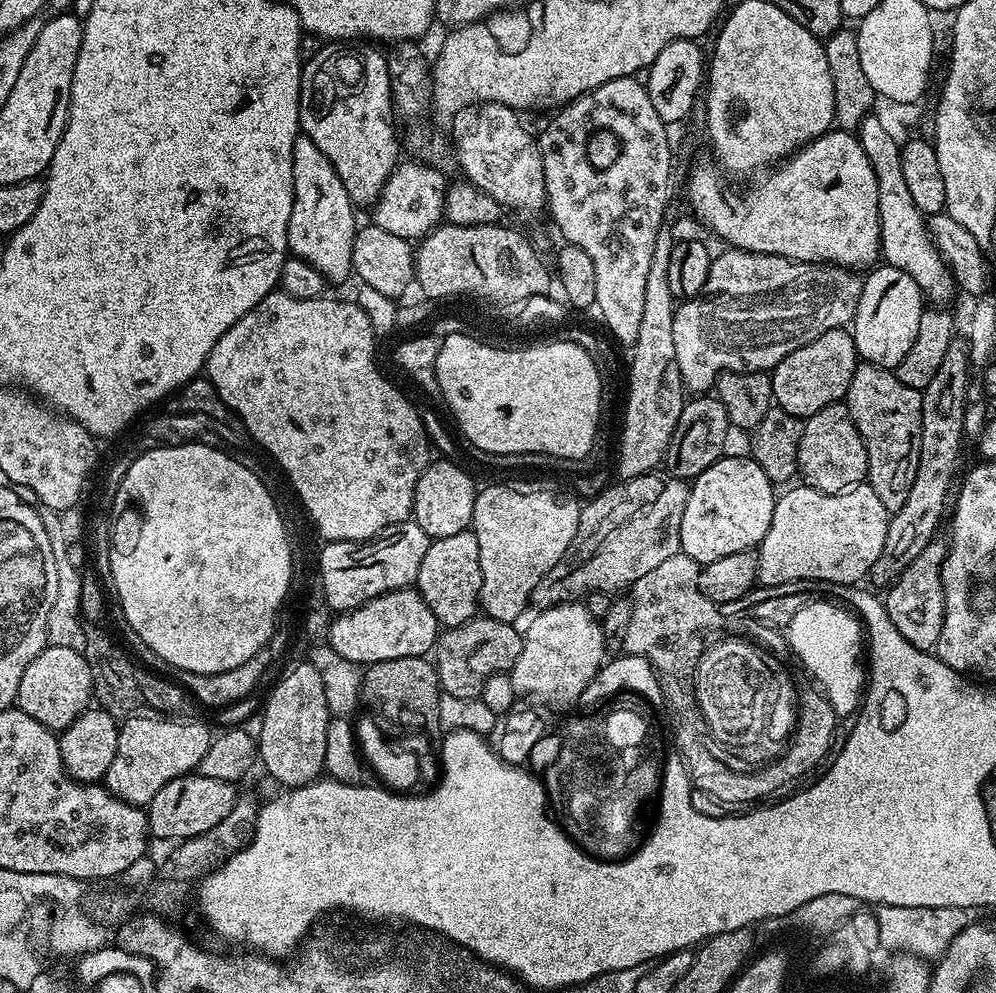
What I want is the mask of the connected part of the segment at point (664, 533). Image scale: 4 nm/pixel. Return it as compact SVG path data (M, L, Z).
M653 470L633 480L621 479L619 483L609 483L606 491L591 497L581 507L578 534L574 534L566 554L534 586L531 603L537 604L537 609L576 602L588 598L584 596L591 592L616 594L628 590L624 588L639 585L666 558L681 555L680 527L689 481Z

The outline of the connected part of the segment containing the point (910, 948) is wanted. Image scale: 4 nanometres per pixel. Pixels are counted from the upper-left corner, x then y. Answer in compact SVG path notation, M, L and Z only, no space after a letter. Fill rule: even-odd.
M879 905L874 912L877 925L877 943L889 952L906 952L921 959L937 960L944 956L950 944L970 923L967 909L960 907L886 906Z

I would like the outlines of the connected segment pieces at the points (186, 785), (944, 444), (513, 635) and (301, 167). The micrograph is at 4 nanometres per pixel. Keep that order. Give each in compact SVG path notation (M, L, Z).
M199 774L174 778L166 782L166 786L162 786L162 790L158 790L158 794L154 794L152 801L146 805L148 831L153 837L172 836L176 828L184 827L185 837L200 836L216 828L218 822L234 807L238 799L236 790L236 784L227 784L218 778L206 778Z
M953 339L946 358L938 366L930 386L920 393L922 398L922 450L918 454L918 474L914 474L914 486L902 506L902 510L891 513L886 530L886 542L878 562L874 562L870 580L880 590L887 589L926 550L926 546L937 535L936 526L944 510L944 502L949 501L952 479L956 476L956 466L960 462L960 443L965 443L963 430L964 403L967 401L967 388L970 383L968 345L963 339Z
M477 614L462 626L439 633L434 649L436 673L442 692L459 698L479 697L486 678L499 672L511 673L524 641L521 629L515 623L507 624L483 614Z
M303 134L297 136L292 155L292 209L288 223L288 251L291 255L310 262L322 273L325 281L336 284L353 275L352 255L358 221L338 170L330 166L330 158Z

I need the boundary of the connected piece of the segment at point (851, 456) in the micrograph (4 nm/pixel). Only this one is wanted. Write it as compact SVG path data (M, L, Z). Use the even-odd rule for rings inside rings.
M847 403L831 404L818 414L803 421L802 438L798 442L798 476L807 487L823 492L824 495L846 492L858 484L865 483L868 474L866 446L854 418L850 418Z

